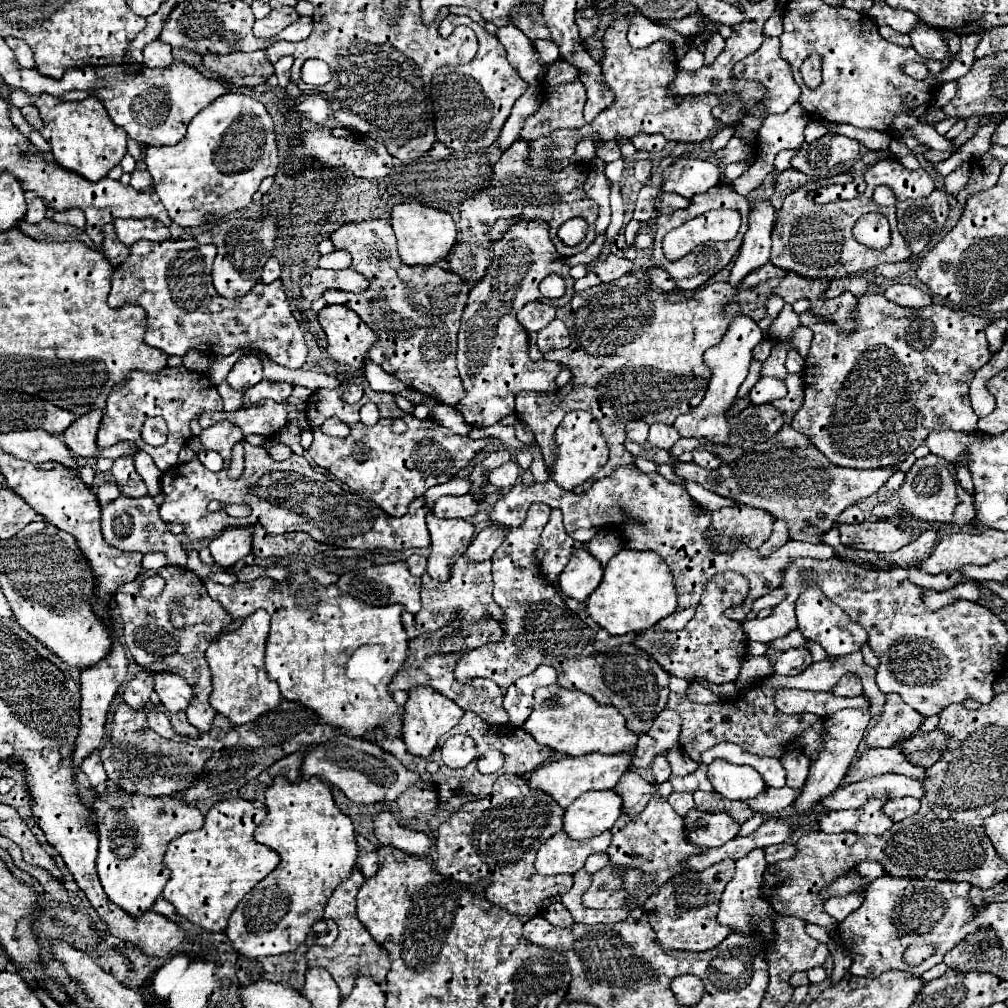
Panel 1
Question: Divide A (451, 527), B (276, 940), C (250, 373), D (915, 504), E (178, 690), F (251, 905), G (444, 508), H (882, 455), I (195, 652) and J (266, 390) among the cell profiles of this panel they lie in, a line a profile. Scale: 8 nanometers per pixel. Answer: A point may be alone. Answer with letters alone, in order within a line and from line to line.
A
B F
C
D
E
G
H
I
J

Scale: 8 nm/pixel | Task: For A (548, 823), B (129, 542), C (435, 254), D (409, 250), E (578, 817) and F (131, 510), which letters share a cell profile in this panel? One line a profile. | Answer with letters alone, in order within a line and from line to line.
A
B F
C D
E

